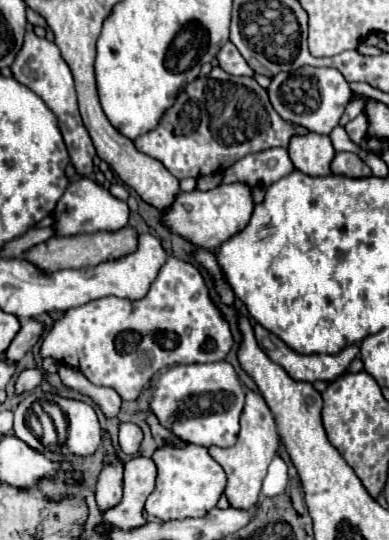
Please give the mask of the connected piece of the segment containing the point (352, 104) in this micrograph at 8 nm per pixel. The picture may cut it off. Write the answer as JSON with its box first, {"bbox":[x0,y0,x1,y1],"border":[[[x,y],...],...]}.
{"bbox":[339,96,368,127],"border":[[[352,96],[352,100],[347,104],[339,124],[344,127],[350,120],[354,120],[354,118],[366,108],[366,102],[368,102],[368,100],[366,100],[364,96],[362,96],[362,98],[354,98],[354,96]]]}

